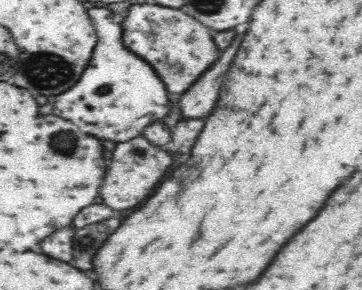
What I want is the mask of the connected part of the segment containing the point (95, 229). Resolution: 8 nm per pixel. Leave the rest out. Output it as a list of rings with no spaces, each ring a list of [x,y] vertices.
[[[117,214],[117,218],[109,218],[105,222],[85,226],[77,230],[75,236],[75,262],[73,266],[79,266],[81,270],[95,270],[93,258],[99,252],[99,248],[105,244],[105,240],[123,224],[127,214]]]

